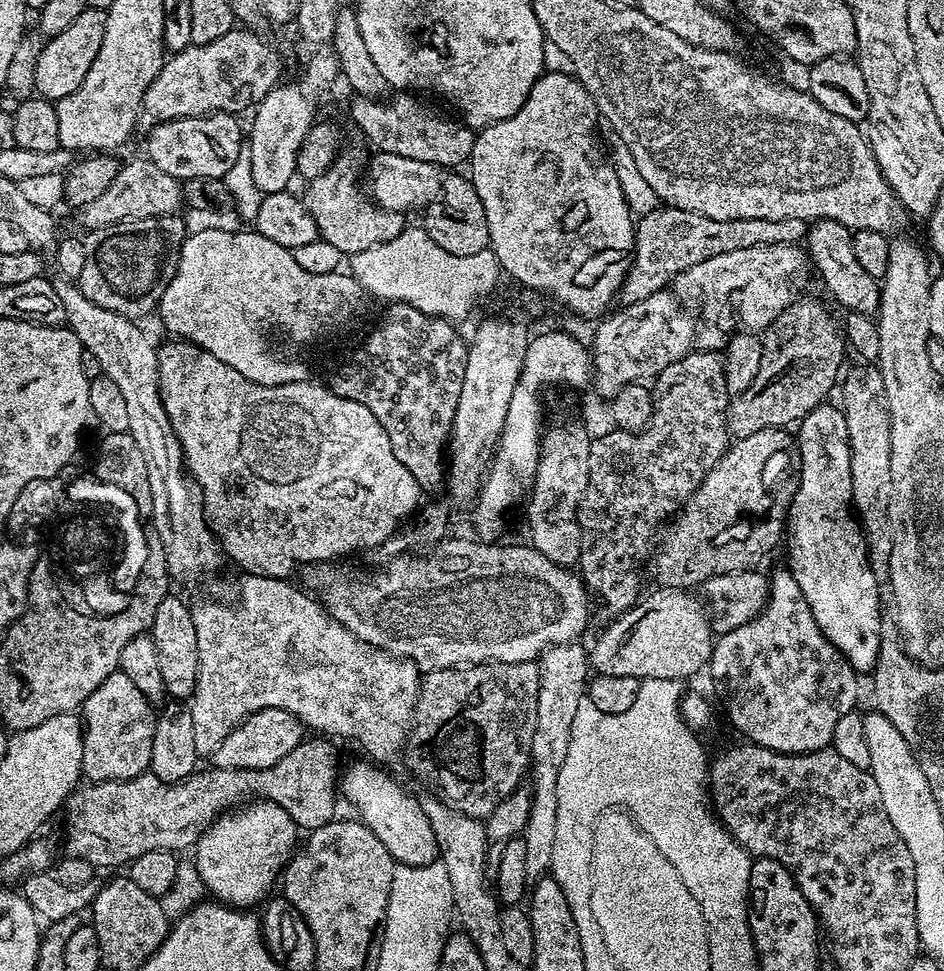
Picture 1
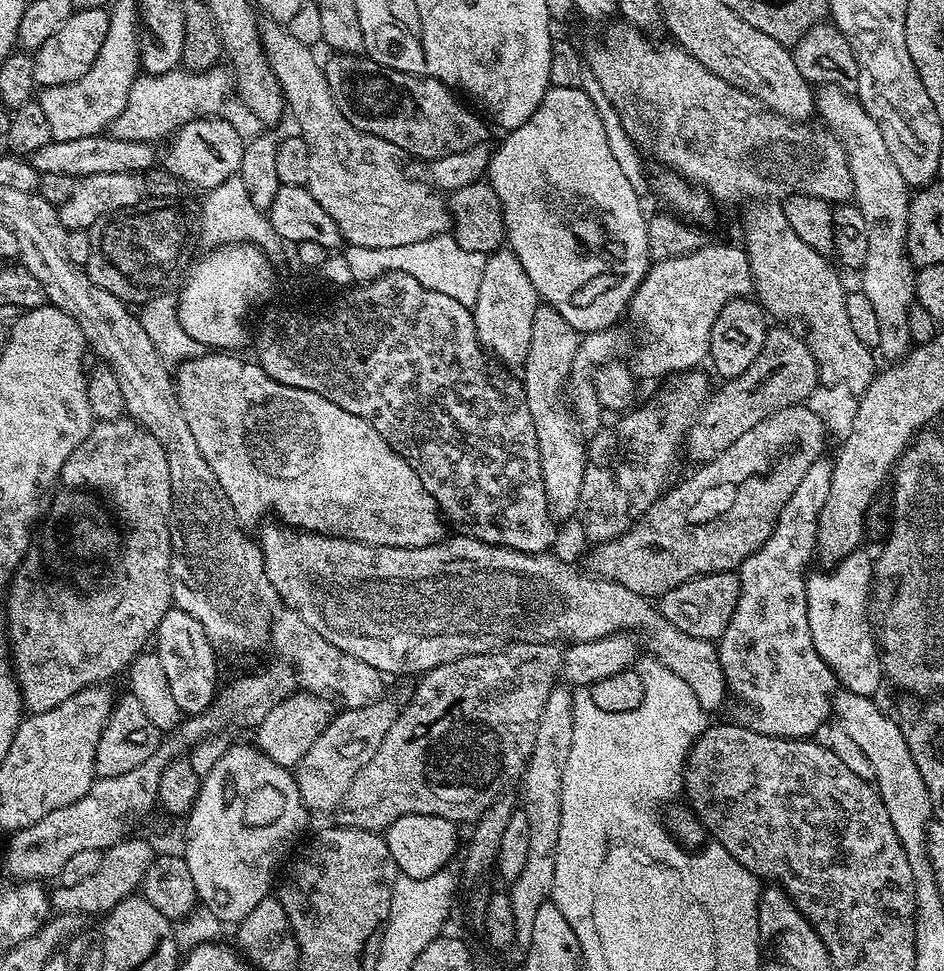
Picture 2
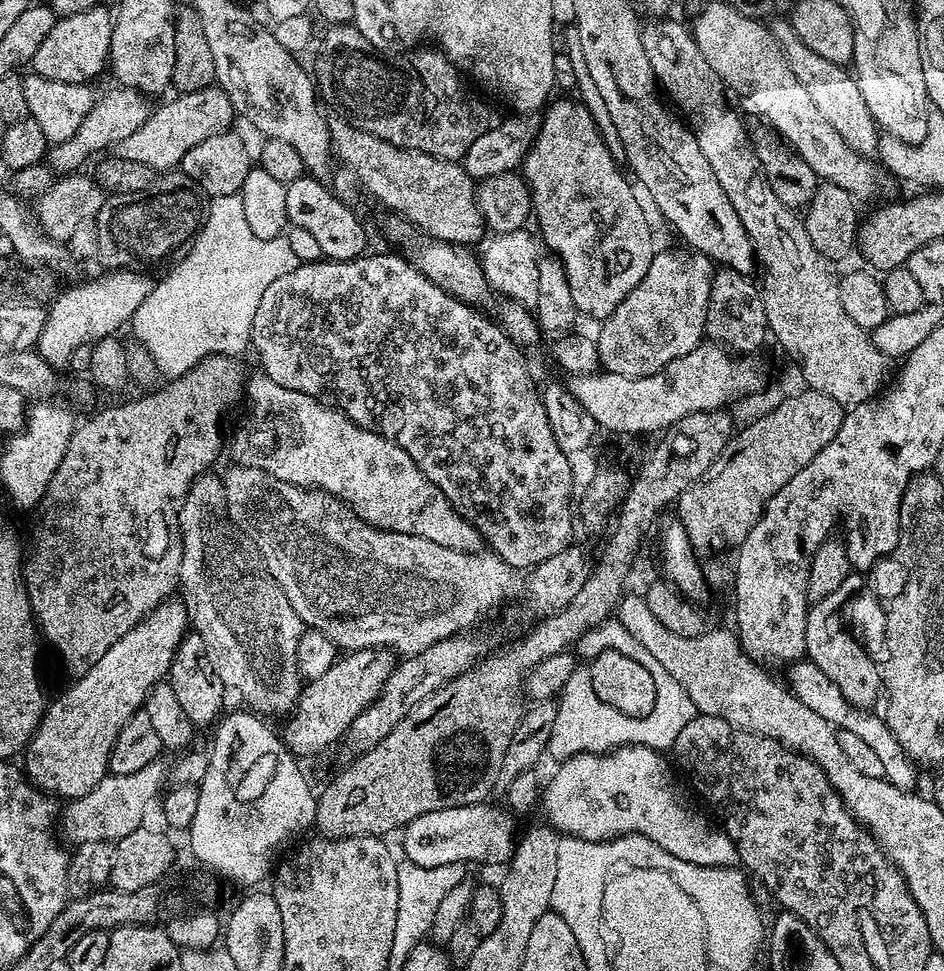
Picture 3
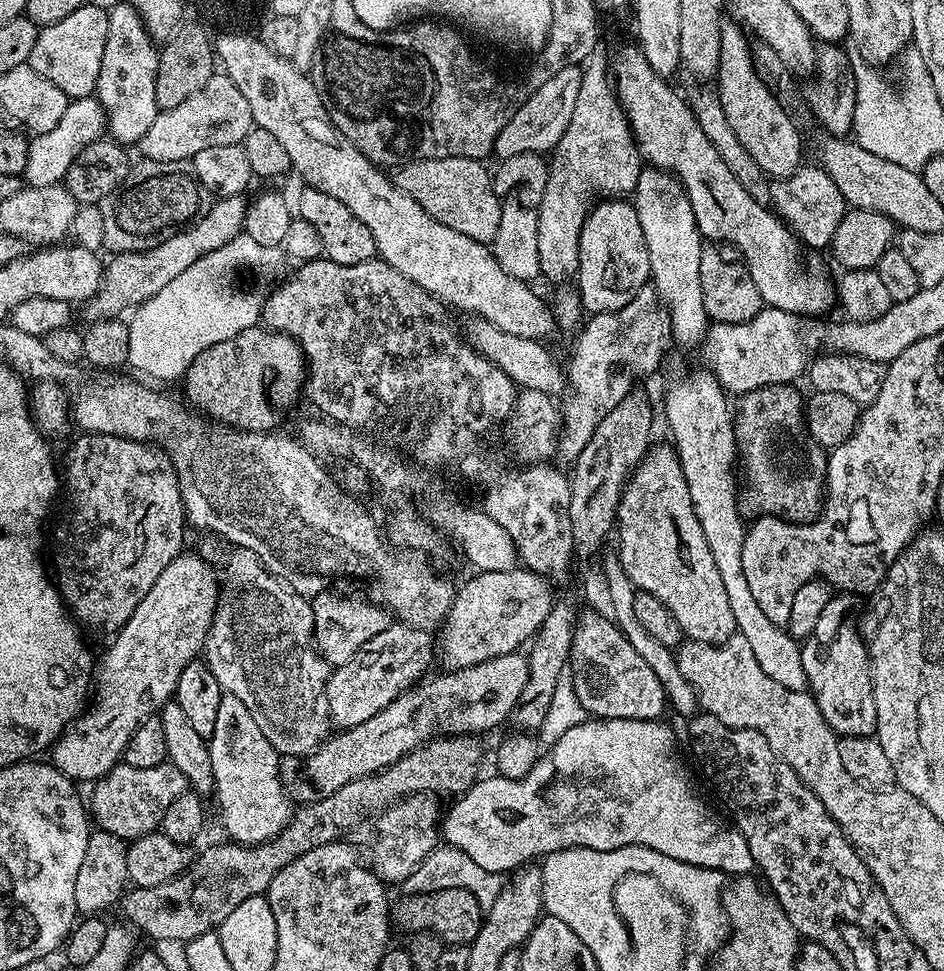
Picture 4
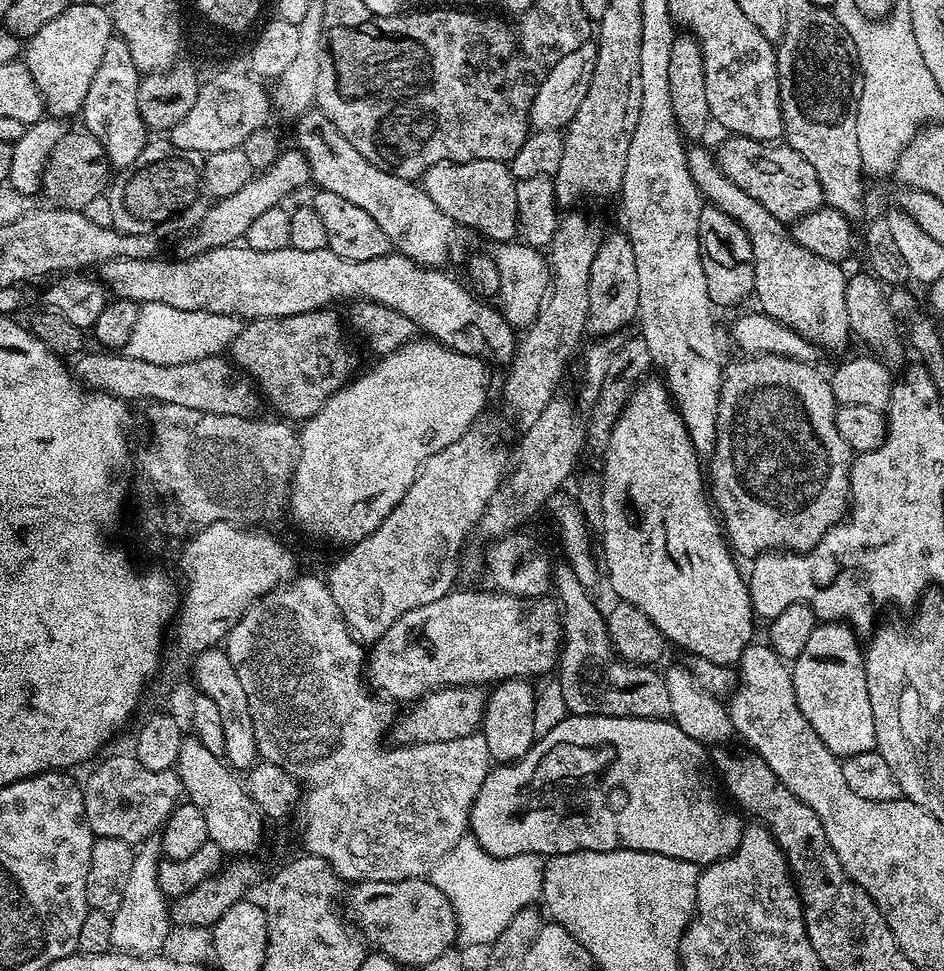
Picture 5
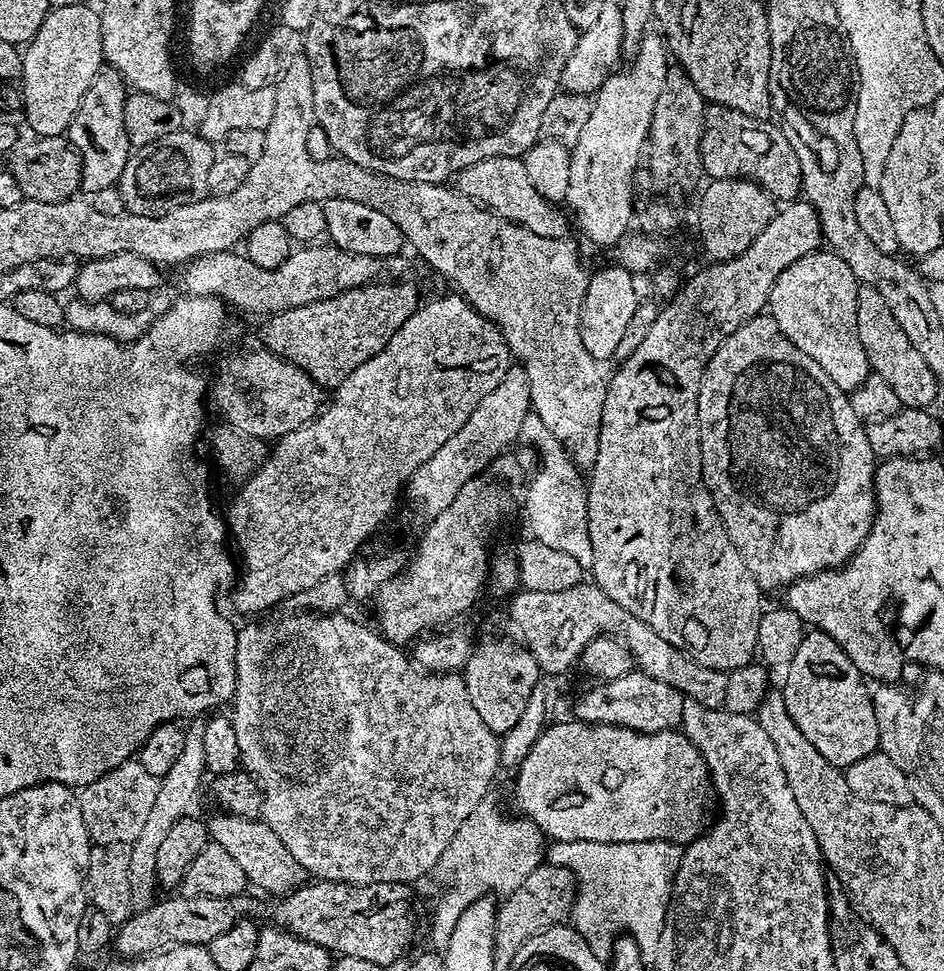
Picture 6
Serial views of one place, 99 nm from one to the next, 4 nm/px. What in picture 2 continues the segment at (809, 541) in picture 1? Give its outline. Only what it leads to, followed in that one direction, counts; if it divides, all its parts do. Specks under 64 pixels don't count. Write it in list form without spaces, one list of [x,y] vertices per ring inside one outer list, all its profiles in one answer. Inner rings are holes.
[[[857,550],[851,552],[840,565],[828,571],[820,571],[824,572],[813,571],[809,575],[806,586],[808,621],[810,634],[814,638],[814,650],[818,650],[820,657],[828,663],[841,689],[852,691],[854,694],[875,697],[880,683],[885,683],[886,677],[882,663],[882,648],[878,643],[877,633],[876,636],[872,633],[872,624],[868,621],[868,595],[872,592],[872,580],[874,584],[873,557],[868,557],[864,550]]]

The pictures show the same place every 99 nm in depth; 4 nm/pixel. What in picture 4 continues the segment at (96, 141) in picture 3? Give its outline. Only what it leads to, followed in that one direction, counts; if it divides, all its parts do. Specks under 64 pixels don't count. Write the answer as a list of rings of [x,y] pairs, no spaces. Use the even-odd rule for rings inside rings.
[[[95,95],[83,96],[72,100],[66,106],[66,114],[62,116],[54,130],[46,130],[46,134],[35,134],[29,139],[30,154],[26,161],[26,170],[22,177],[23,183],[29,188],[34,186],[54,186],[63,181],[70,166],[95,140],[101,139],[106,132],[104,108]]]

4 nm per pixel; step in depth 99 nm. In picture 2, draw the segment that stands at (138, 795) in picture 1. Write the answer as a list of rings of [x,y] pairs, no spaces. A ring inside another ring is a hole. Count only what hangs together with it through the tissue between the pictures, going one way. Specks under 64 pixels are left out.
[[[381,698],[366,706],[344,708],[337,711],[332,721],[314,738],[314,746],[306,750],[299,764],[294,769],[296,785],[304,800],[305,808],[316,812],[328,812],[339,808],[346,790],[350,790],[350,782],[378,754],[378,746],[382,746],[382,738],[394,726],[398,715],[398,704],[389,698]],[[316,811],[316,812],[315,812]]]

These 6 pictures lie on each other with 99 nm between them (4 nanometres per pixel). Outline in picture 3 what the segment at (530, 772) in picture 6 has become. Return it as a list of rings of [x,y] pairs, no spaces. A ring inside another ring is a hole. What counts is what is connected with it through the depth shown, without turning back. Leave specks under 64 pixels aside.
[[[626,744],[603,754],[583,752],[559,765],[552,777],[547,777],[542,788],[542,804],[548,811],[547,823],[564,836],[579,836],[581,840],[612,840],[615,836],[645,836],[650,842],[658,842],[666,854],[682,858],[682,862],[694,862],[694,866],[734,868],[740,864],[740,855],[734,842],[724,833],[719,823],[708,821],[709,813],[690,795],[689,789],[676,781],[673,765],[663,751],[646,745]],[[481,802],[470,806],[454,806],[450,810],[434,810],[414,818],[402,829],[404,857],[418,866],[467,865],[468,860],[488,859],[490,863],[507,865],[518,843],[513,813],[507,807],[491,808],[491,803]]]

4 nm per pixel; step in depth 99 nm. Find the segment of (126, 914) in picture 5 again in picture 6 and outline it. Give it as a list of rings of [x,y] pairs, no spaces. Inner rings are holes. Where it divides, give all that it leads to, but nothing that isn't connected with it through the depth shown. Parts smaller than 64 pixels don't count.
[[[196,718],[187,725],[184,737],[186,742],[182,746],[182,754],[175,760],[170,770],[160,777],[158,794],[154,798],[154,807],[139,832],[130,845],[130,890],[132,902],[137,909],[144,909],[157,899],[158,883],[158,849],[166,839],[166,833],[173,828],[174,822],[189,815],[196,804],[196,795],[200,792],[200,783],[206,779],[206,738],[204,737],[206,724],[203,719]]]

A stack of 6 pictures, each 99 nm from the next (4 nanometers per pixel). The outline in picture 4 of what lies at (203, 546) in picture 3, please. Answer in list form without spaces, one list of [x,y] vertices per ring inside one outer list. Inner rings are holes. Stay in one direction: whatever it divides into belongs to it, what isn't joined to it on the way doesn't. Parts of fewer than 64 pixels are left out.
[[[232,546],[227,550],[224,572],[222,568],[222,591],[204,643],[203,659],[214,678],[218,678],[221,689],[246,702],[246,710],[254,714],[254,722],[258,722],[262,734],[266,734],[266,742],[274,746],[277,754],[281,757],[307,756],[330,735],[328,702],[324,699],[330,665],[314,647],[316,623],[309,597],[291,592],[284,585],[287,583],[272,575],[249,548]]]

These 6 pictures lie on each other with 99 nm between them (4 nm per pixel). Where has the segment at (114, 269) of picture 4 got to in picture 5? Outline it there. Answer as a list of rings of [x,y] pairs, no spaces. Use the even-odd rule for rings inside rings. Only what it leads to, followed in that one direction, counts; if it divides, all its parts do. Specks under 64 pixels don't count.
[[[295,146],[289,148],[283,149],[270,167],[255,173],[250,182],[242,186],[237,193],[230,194],[230,198],[215,201],[198,227],[181,239],[184,241],[180,244],[179,255],[187,258],[197,256],[199,252],[208,252],[211,248],[226,248],[235,245],[246,236],[247,228],[260,214],[276,205],[283,205],[286,196],[305,185],[308,186],[311,183],[311,172],[306,156],[302,154],[300,148]]]

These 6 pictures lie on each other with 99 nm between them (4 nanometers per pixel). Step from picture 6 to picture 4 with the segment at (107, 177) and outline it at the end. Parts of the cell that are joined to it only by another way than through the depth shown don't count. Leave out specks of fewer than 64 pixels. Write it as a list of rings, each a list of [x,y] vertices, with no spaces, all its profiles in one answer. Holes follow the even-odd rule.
[[[118,2],[107,9],[107,13],[106,50],[102,50],[102,70],[98,70],[94,95],[104,108],[107,135],[121,146],[135,145],[162,111],[156,101],[158,44],[146,30],[132,3]]]

